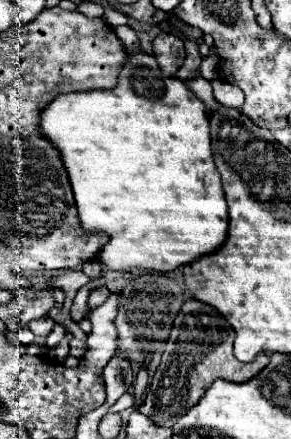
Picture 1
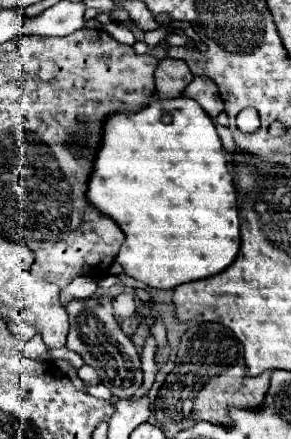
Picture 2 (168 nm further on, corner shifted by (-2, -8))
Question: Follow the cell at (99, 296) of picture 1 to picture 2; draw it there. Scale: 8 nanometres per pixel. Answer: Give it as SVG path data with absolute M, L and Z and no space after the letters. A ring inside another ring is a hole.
M86 298L86 300L72 300L68 306L70 316L70 332L68 332L68 344L66 348L78 352L82 360L92 366L100 382L104 386L120 388L112 390L116 398L132 398L136 390L142 386L142 368L140 368L140 354L134 346L134 342L124 336L124 332L118 328L114 320L114 310L108 298Z

